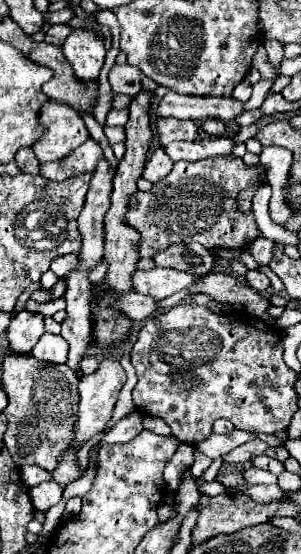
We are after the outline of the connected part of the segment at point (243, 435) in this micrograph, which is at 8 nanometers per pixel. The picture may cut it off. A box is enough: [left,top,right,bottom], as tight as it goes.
[199,430,257,458]

